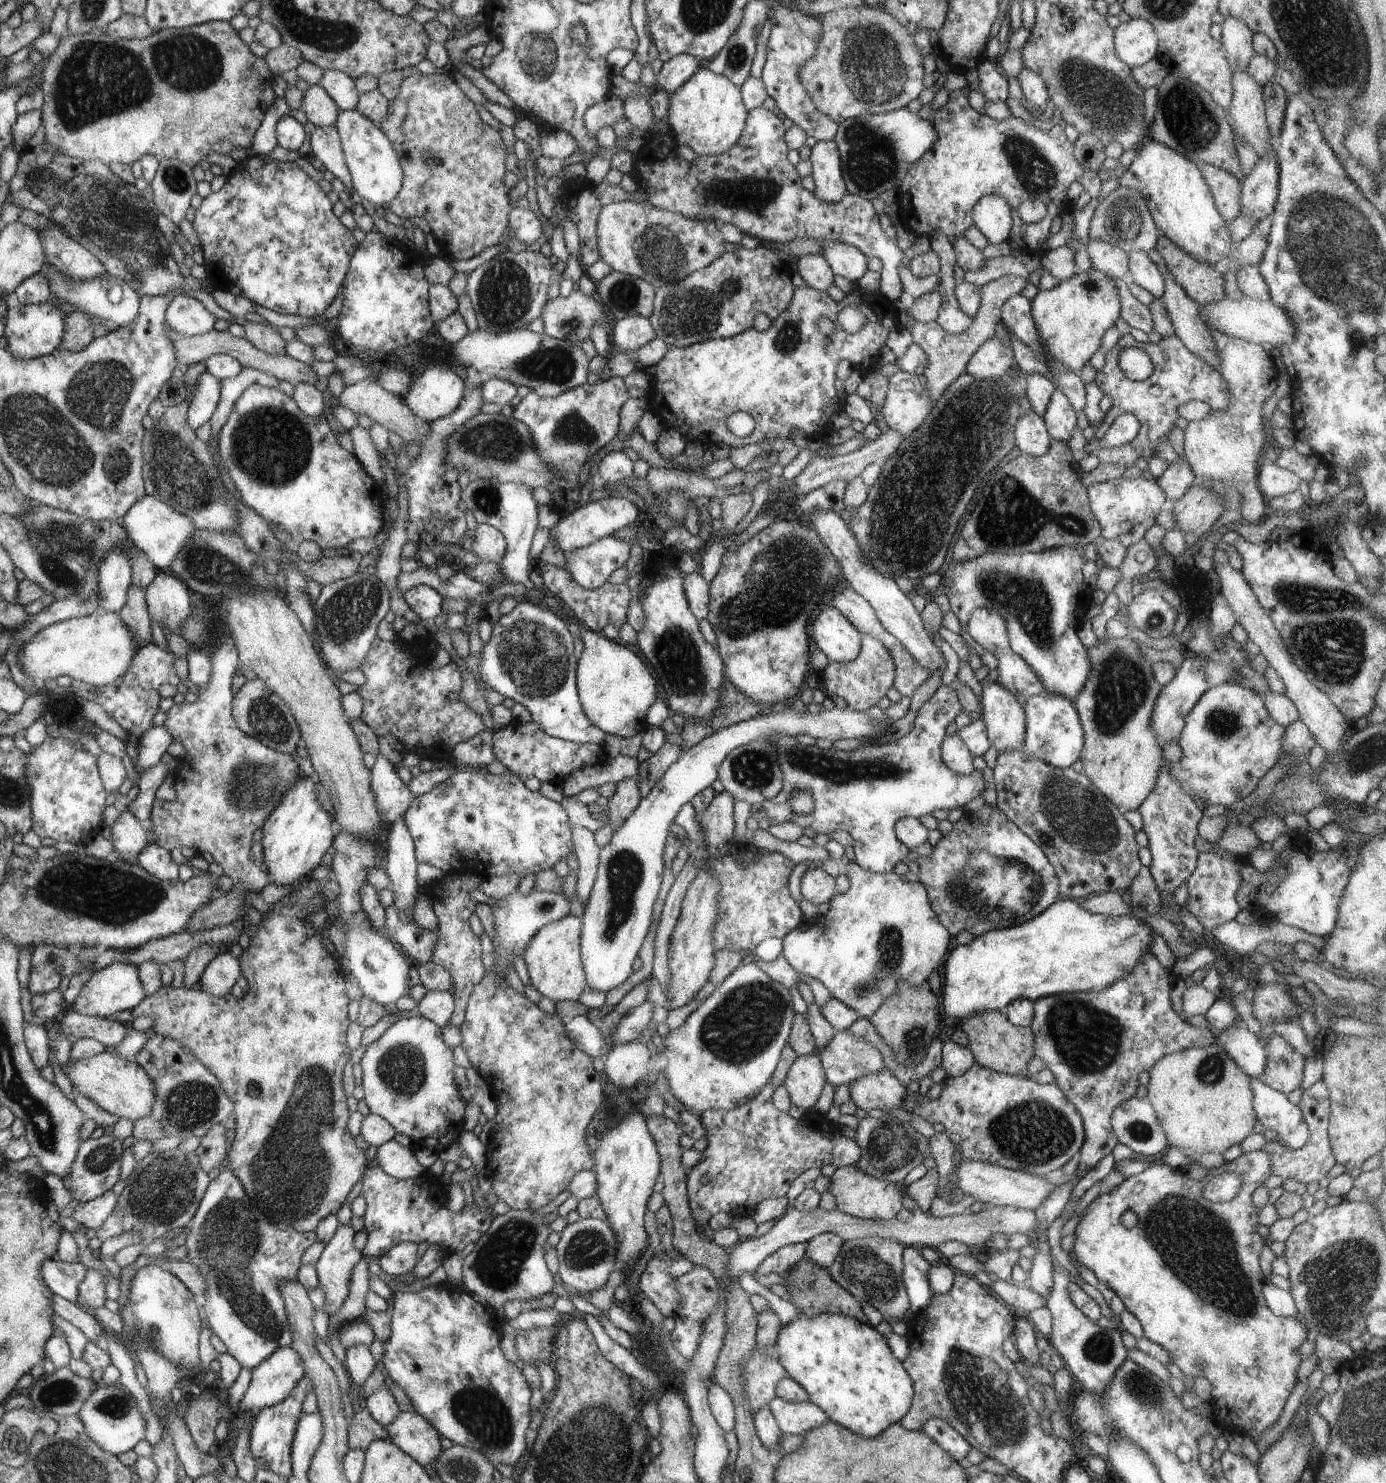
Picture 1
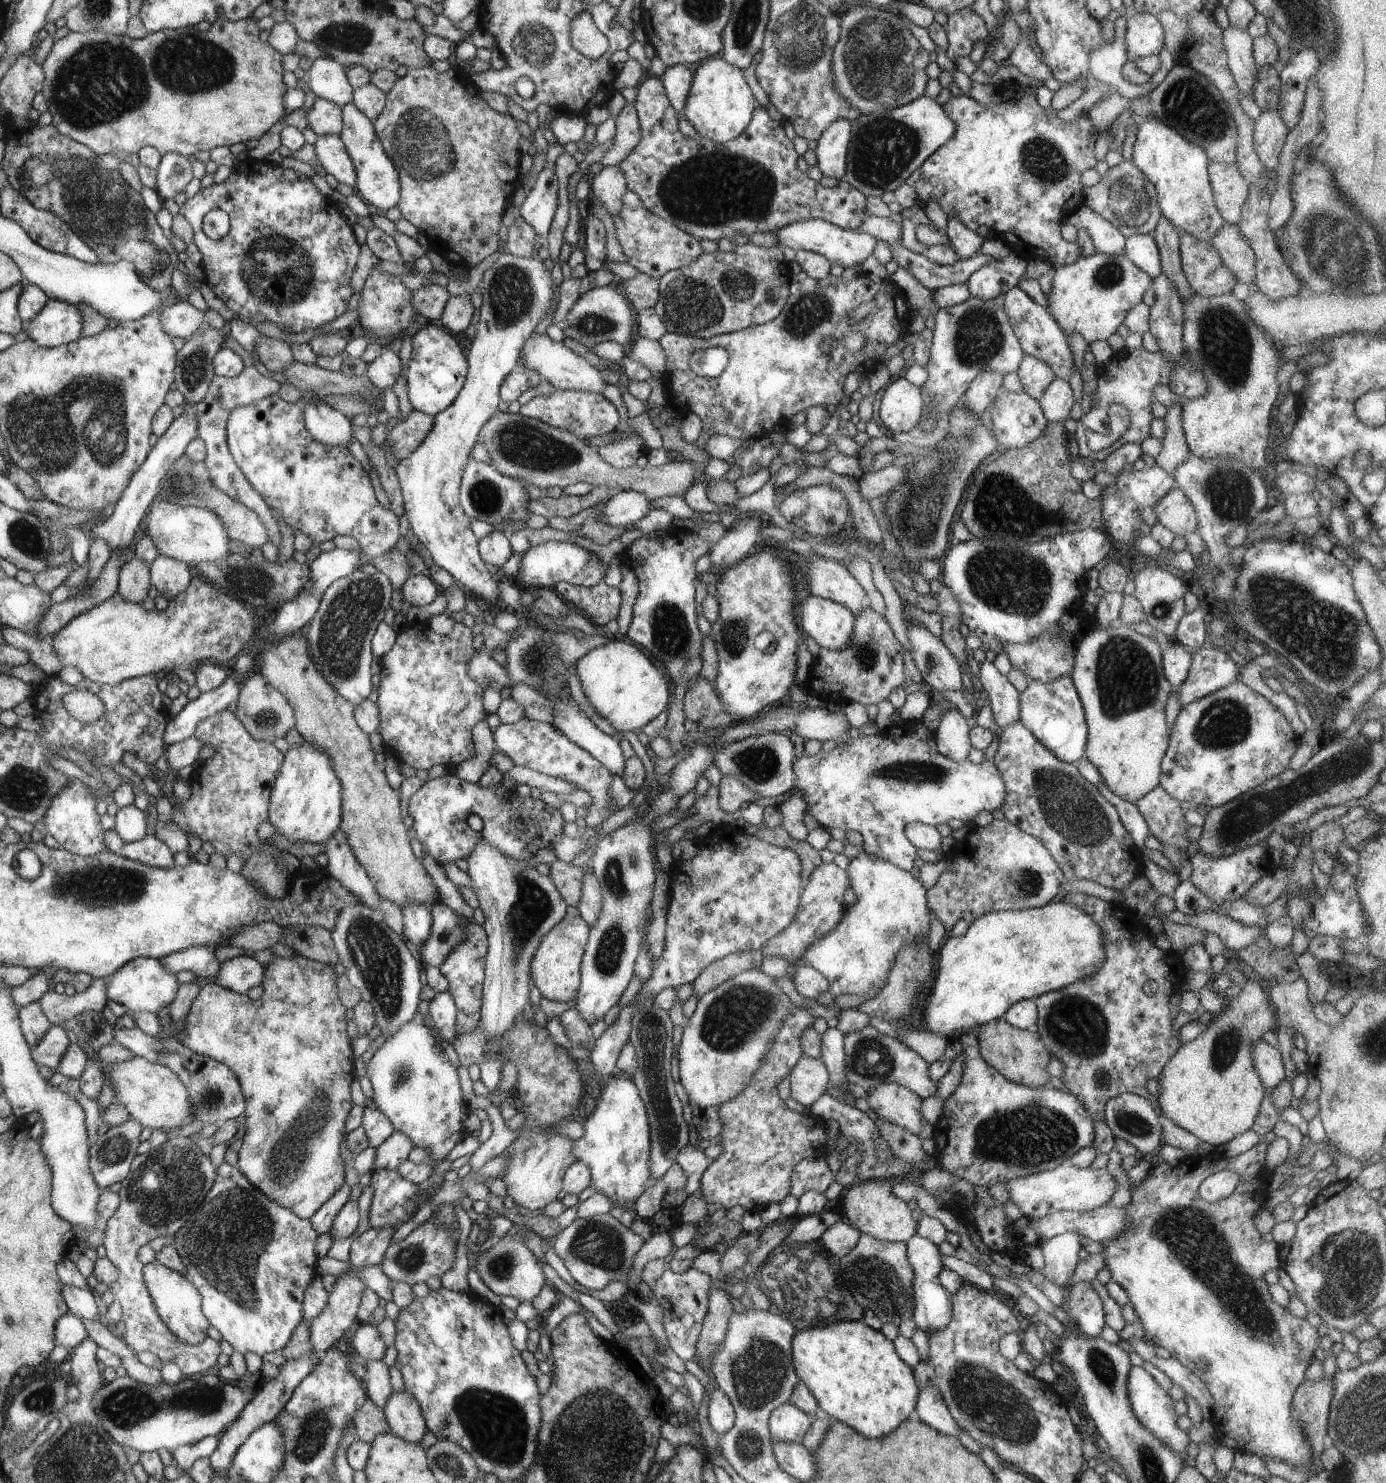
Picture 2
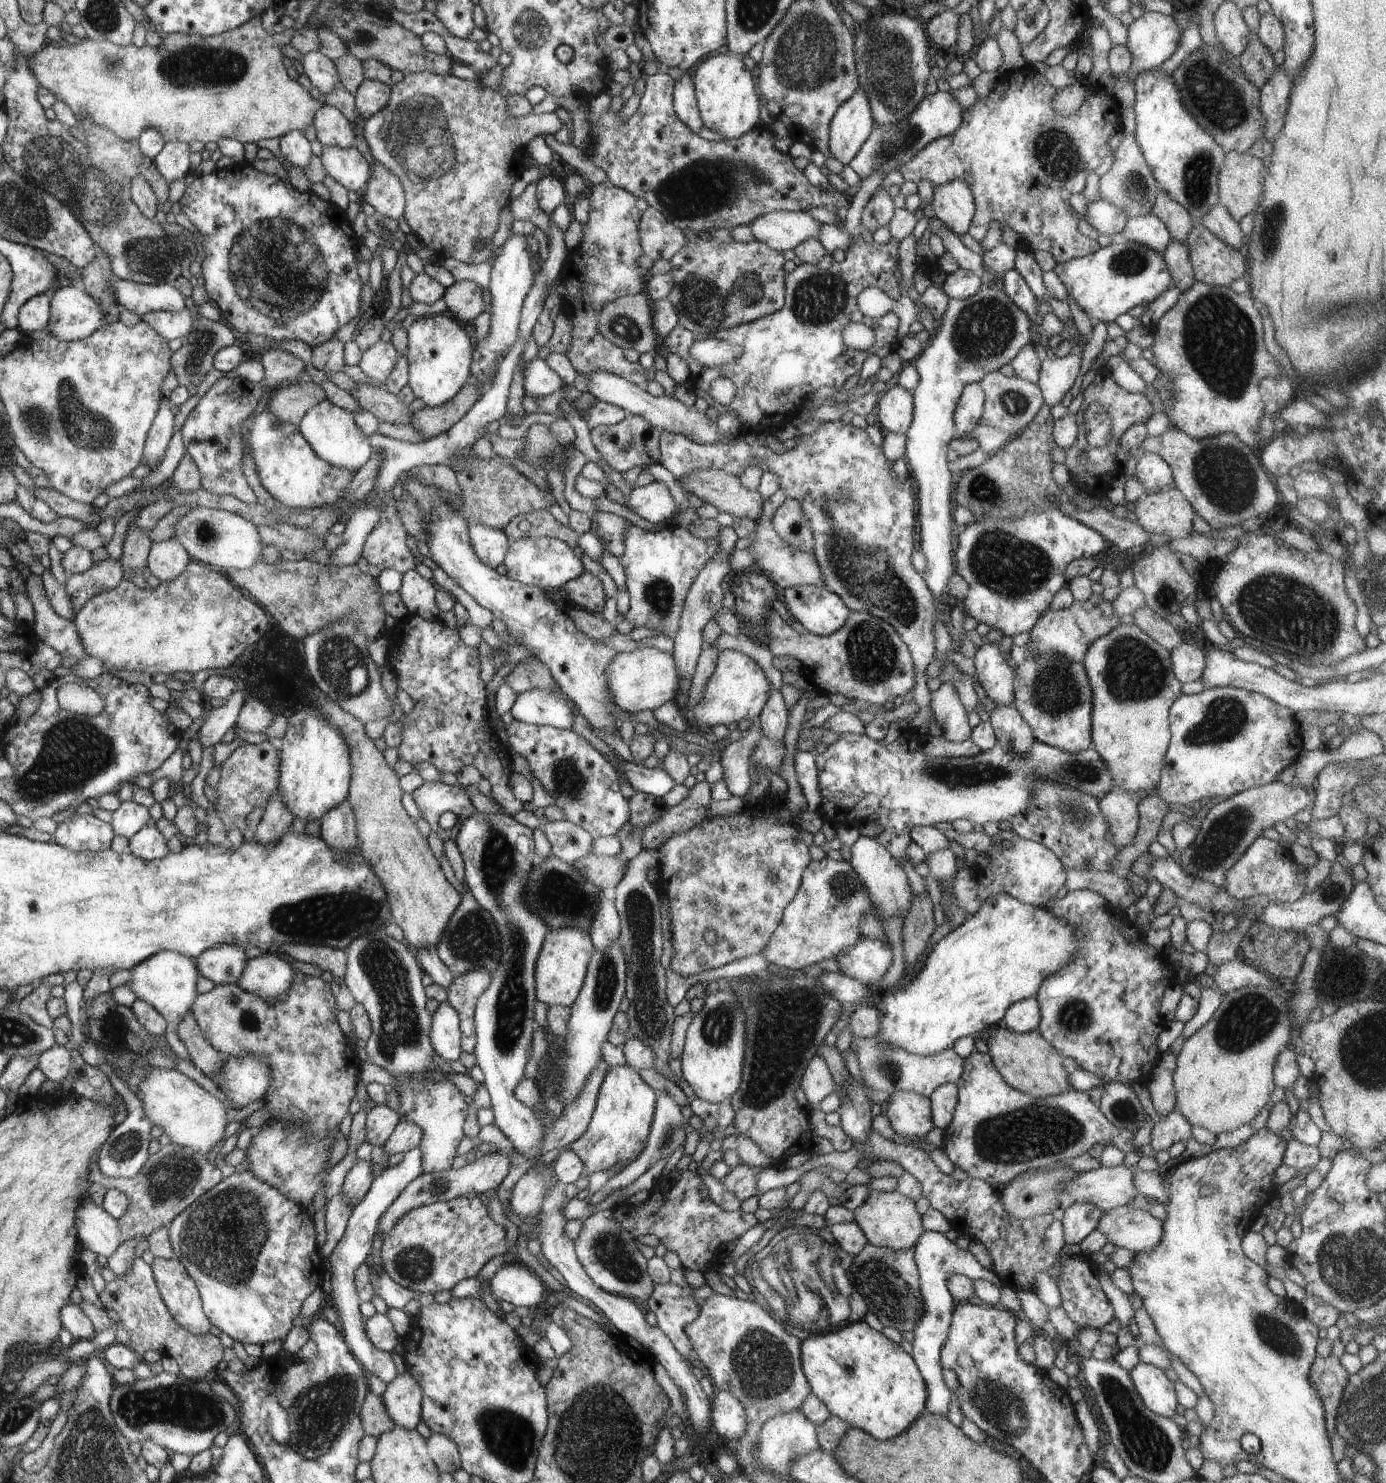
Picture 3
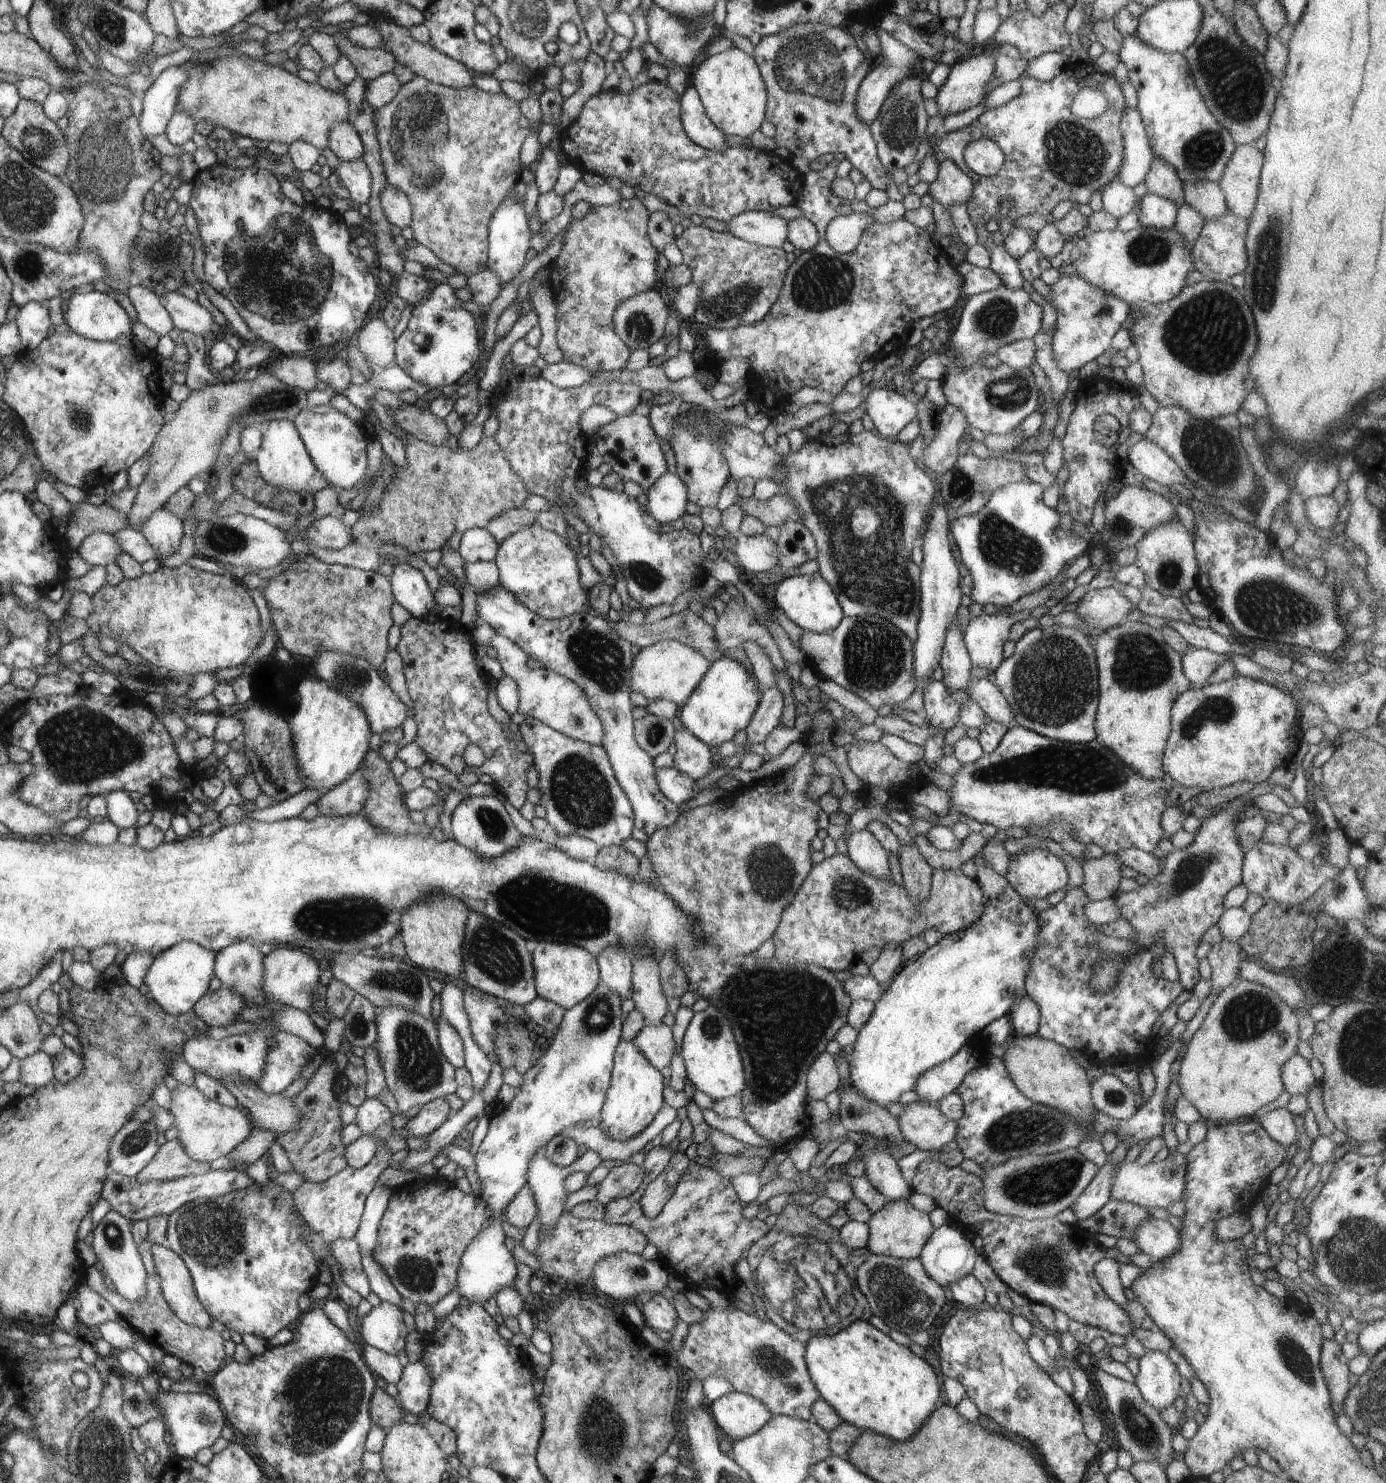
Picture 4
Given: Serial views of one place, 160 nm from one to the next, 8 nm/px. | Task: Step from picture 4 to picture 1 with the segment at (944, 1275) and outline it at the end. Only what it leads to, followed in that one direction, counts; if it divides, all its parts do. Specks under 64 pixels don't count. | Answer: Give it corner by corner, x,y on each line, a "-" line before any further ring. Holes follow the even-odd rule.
906,1247
903,1252
902,1280
913,1313
929,1307
934,1292
929,1283
930,1263
916,1247
-
930,1419
924,1423
922,1432
946,1450
952,1460
960,1464
966,1463
968,1451
971,1446
968,1441
946,1421
942,1419

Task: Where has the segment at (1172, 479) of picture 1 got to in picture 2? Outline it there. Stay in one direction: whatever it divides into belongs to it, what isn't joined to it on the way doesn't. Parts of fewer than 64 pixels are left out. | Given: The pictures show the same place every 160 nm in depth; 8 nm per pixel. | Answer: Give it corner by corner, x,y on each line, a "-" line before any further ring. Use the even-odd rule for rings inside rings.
1180,404
1168,408
1165,422
1165,436
1162,441
1162,450
1155,458
1157,465
1174,477
1176,467
1184,464
1190,457
1184,429
1182,428

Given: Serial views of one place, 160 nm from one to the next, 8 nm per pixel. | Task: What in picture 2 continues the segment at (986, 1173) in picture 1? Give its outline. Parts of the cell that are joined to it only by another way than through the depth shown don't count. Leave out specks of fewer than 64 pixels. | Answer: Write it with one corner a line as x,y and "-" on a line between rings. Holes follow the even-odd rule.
1066,1159
1049,1171
1010,1179
1004,1183
1009,1200
1020,1212
1022,1219
1039,1219
1050,1213
1084,1212
1106,1205
1116,1190
1116,1182
1106,1169
1079,1168

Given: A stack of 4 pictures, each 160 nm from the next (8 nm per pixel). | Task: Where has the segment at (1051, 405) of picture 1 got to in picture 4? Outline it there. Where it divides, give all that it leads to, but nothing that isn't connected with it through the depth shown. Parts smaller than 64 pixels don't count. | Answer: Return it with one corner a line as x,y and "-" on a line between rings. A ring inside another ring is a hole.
1062,274
1058,282
1049,289
1051,298
1046,299
1046,302
1056,309
1058,316
1057,329
1052,340
1054,360
1060,370
1071,373
1072,370
1081,369
1111,349
1112,338
1128,318
1130,304
1126,304
1126,300
1102,292
1094,284
1074,274

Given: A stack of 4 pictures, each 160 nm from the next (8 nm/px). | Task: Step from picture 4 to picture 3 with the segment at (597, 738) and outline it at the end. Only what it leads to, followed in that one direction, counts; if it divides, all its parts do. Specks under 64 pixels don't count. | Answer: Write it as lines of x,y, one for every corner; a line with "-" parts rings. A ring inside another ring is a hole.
534,689
517,694
514,702
510,707
514,721
559,729
571,729
574,724
570,704
557,693

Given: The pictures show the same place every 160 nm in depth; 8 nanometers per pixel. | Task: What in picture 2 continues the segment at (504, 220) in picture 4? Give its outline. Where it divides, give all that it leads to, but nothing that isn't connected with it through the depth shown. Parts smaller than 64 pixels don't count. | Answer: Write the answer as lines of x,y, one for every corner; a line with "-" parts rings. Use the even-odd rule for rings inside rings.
505,252
483,273
477,294
475,327
476,335
469,354
469,375
466,376
464,390
457,396
456,402
434,417
434,424
428,436
418,445
413,453
400,460
395,473
399,478
403,494
405,515
414,536
428,549
433,562
454,577
464,592
469,592
474,599
482,598
495,604
499,598
499,583
495,580
479,553
478,538
470,526
471,518
466,516
461,504
461,480
469,464
470,453
477,444
477,438
484,424
499,412
500,390
505,378
516,370
516,360
521,354
525,340
534,332
534,328
544,320
550,302
552,302
552,276
544,262
530,258
518,258

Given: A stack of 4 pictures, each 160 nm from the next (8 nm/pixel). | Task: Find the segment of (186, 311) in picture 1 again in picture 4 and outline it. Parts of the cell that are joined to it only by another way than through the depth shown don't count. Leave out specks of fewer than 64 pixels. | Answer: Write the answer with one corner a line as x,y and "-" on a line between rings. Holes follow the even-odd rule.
133,282
126,290
126,294
130,297
140,323
154,331
159,337
168,335
172,328
175,328
156,290

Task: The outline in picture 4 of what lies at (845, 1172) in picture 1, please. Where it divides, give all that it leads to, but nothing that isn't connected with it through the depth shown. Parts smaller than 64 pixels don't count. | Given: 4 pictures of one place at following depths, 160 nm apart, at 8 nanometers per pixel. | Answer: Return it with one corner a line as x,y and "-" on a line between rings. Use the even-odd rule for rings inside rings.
907,1200
890,1201
888,1206
880,1208
872,1214
867,1222
870,1238
867,1242
867,1250
878,1256
889,1256
894,1259
918,1258
928,1238
934,1234
934,1224
930,1221
928,1214
913,1208

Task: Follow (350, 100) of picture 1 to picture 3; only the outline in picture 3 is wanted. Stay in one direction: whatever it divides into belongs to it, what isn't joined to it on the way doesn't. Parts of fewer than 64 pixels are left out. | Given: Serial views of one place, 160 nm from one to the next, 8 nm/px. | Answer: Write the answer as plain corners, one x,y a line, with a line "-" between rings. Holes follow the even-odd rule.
320,52
304,53
301,63
304,67
303,73
308,76
312,86
318,88
321,96
326,96
333,87
341,84
334,61
326,58

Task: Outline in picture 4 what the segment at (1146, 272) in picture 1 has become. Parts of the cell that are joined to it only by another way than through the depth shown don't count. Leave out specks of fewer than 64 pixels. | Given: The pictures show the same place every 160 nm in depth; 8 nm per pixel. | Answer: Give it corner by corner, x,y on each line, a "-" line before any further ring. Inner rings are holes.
1148,192
1138,206
1138,219
1142,227
1170,229
1175,226
1179,207
1172,200

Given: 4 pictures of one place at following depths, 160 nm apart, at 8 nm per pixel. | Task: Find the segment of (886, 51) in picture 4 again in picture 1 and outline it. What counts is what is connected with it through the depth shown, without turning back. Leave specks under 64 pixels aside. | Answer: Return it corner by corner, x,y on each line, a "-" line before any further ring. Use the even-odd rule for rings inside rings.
817,141
811,148
810,162
813,166
814,196
828,204
841,201
848,190
842,176
837,144
834,141

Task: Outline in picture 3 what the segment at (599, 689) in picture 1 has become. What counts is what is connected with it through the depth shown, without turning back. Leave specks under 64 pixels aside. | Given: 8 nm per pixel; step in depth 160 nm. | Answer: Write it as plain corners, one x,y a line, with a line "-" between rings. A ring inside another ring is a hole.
654,647
616,653
609,662
605,675
609,680
608,688
610,694
613,694
615,704
628,713
642,712
647,708
655,711
663,704
672,702
681,689
673,655

